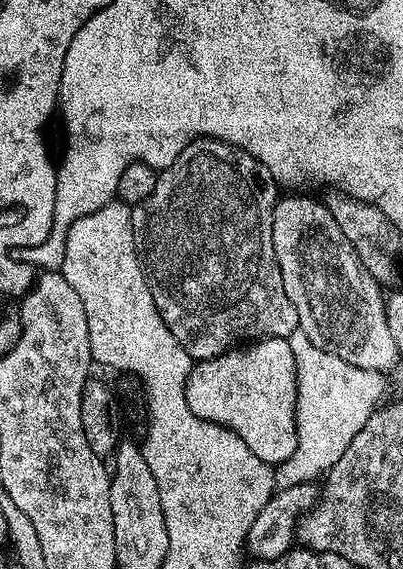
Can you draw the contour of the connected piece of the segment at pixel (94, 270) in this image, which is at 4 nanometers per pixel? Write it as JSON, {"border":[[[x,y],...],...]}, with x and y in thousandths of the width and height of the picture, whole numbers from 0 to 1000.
{"border":[[[298,351],[268,355],[256,366],[226,373],[226,380],[206,380],[176,394],[166,408],[166,429],[156,443],[156,464],[149,482],[186,506],[196,527],[206,527],[206,548],[216,548],[216,591],[226,605],[233,638],[246,645],[273,643],[280,650],[313,650],[320,657],[342,657],[357,677],[357,698],[380,692],[380,728],[390,735],[409,735],[409,756],[429,756],[439,763],[439,777],[588,777],[593,766],[561,749],[538,749],[529,742],[504,738],[464,717],[459,671],[479,650],[484,631],[424,591],[424,576],[404,569],[404,555],[385,541],[385,527],[375,520],[375,506],[360,490],[360,476],[350,471],[350,457],[340,452],[330,395],[328,367]]]}

